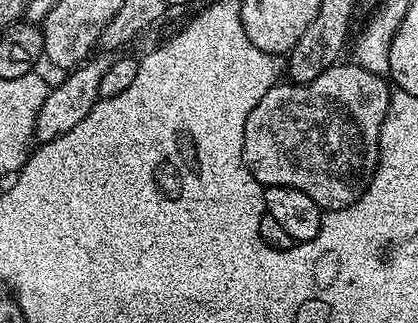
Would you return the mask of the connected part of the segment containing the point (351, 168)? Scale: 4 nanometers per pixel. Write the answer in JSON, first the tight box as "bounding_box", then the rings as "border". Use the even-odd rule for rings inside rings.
{"bounding_box":[244,64,393,212],"border":[[[358,64],[343,65],[331,66],[317,80],[269,88],[245,121],[244,163],[257,181],[265,188],[297,188],[327,212],[353,204],[367,190],[379,166],[381,124],[393,101],[392,87],[383,74],[374,74]]]}

